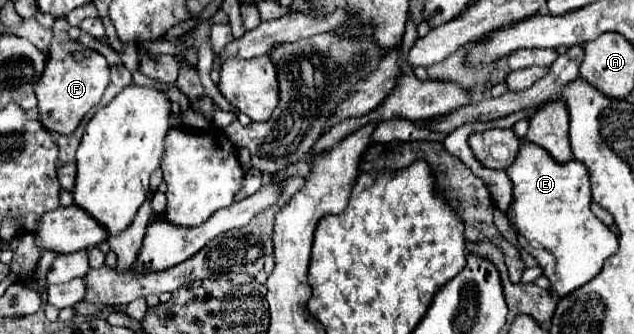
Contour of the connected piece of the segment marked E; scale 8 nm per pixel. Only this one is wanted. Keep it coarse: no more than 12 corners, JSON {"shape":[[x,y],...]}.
{"shape":[[520,141],[506,173],[520,247],[564,297],[618,239],[588,169]]}

